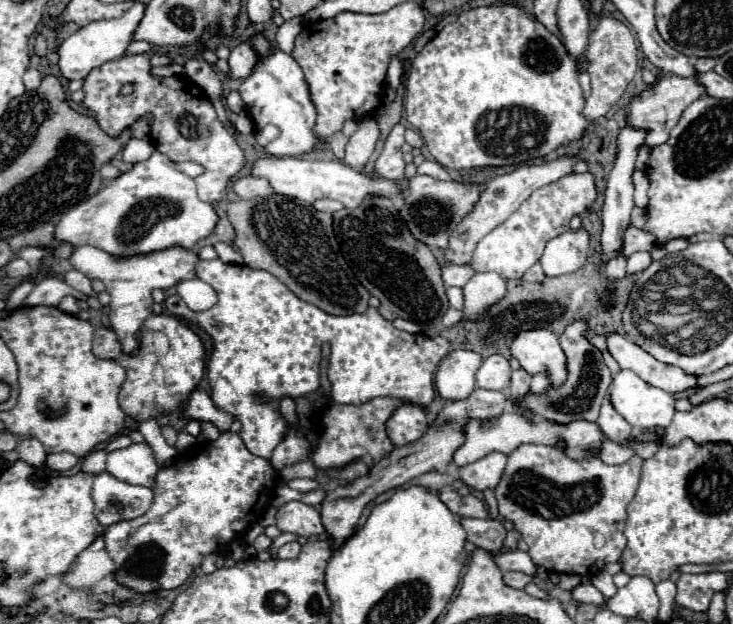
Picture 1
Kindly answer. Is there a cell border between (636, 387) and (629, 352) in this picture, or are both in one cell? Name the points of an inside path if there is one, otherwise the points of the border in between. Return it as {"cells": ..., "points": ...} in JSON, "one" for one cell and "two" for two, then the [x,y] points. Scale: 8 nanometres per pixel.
{"cells":"two","points":[[620,369],[632,370],[632,372],[636,372],[648,384],[661,388],[677,397]]}

